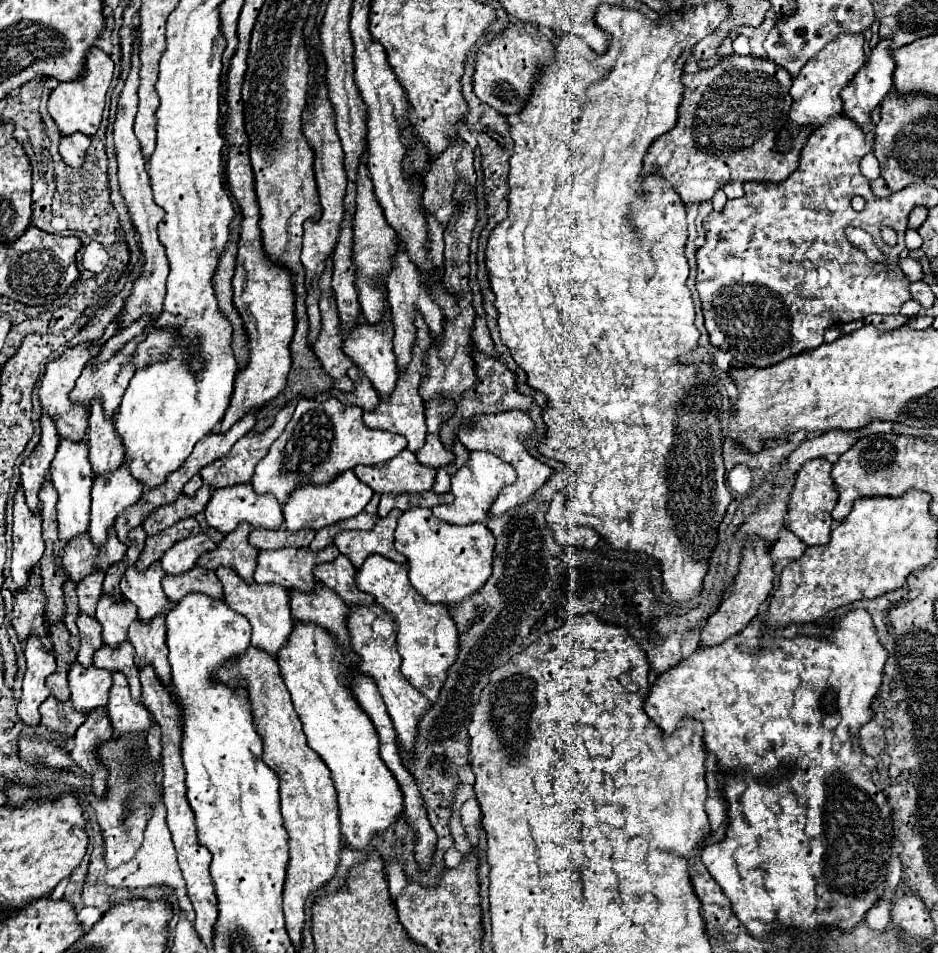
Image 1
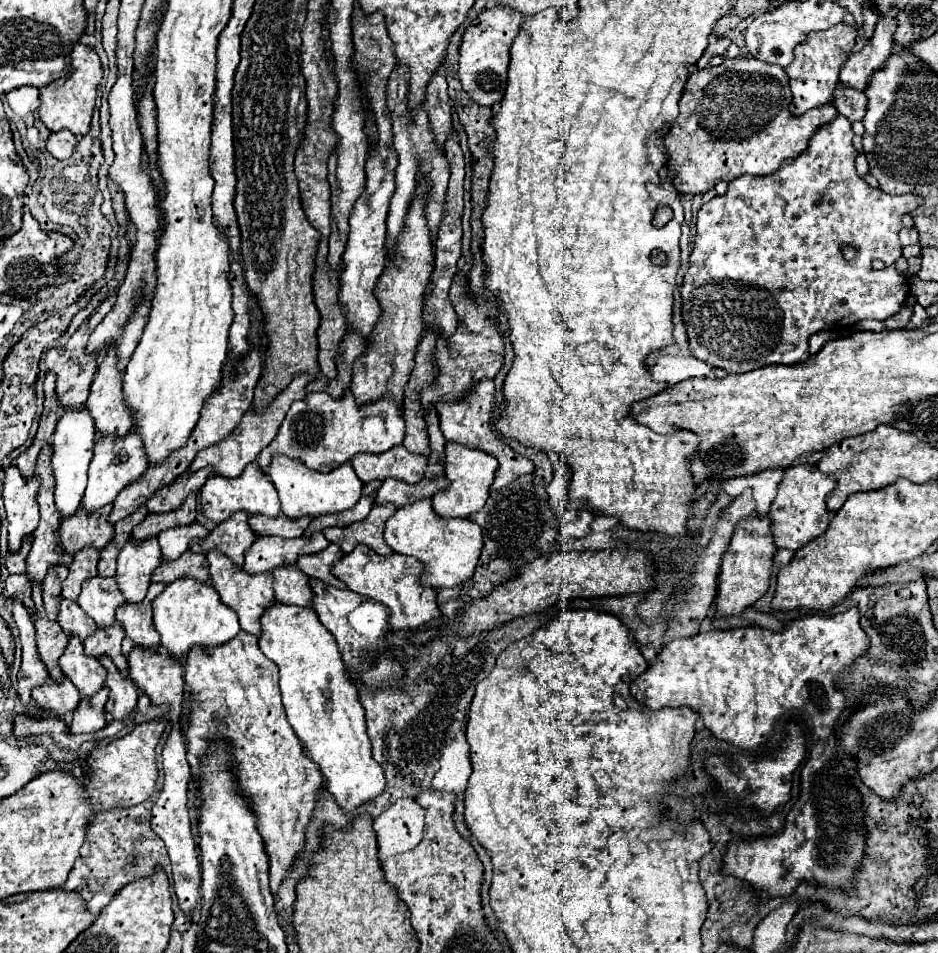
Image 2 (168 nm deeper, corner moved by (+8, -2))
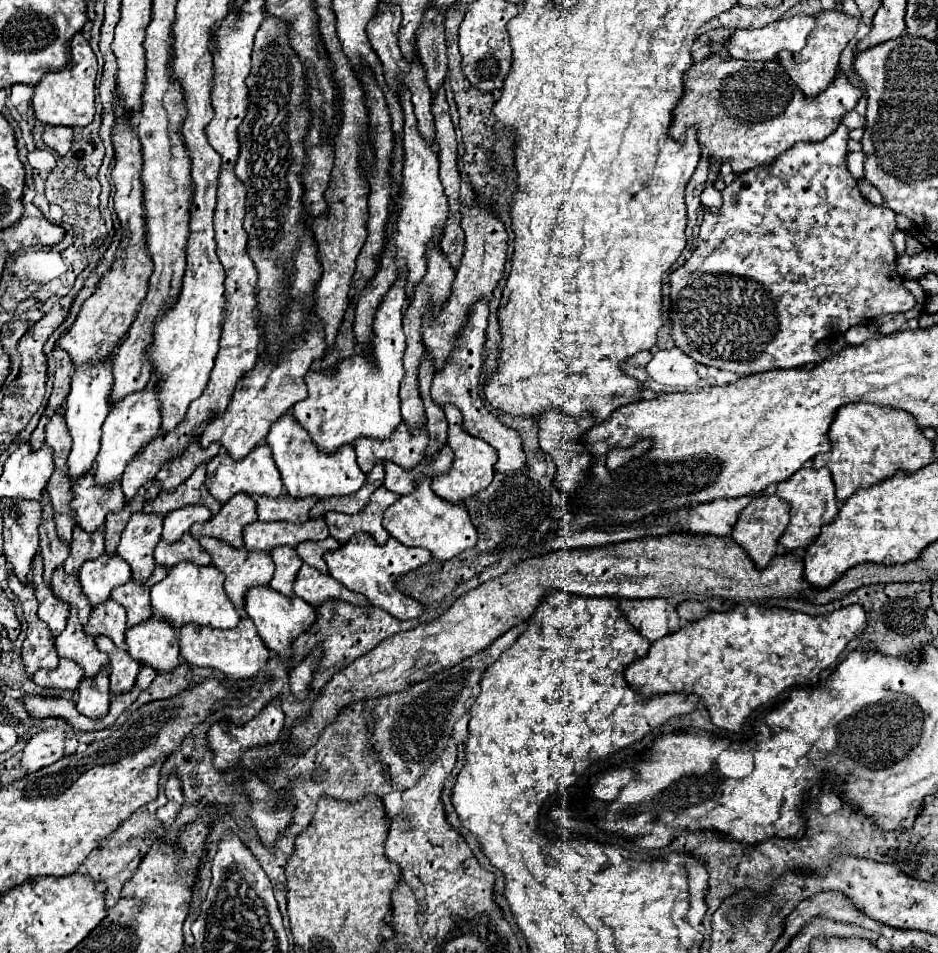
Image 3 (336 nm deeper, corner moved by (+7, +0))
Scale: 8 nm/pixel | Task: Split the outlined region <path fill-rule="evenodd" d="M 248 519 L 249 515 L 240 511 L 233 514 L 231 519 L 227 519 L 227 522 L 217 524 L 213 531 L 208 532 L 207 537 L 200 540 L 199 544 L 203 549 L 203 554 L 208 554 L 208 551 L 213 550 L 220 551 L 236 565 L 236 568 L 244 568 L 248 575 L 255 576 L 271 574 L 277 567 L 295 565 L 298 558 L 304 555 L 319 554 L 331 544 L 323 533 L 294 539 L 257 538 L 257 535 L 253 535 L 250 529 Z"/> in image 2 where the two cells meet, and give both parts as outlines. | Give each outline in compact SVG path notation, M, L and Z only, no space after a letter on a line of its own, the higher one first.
M240 511L227 519L227 522L217 524L213 531L208 532L207 537L200 540L203 554L213 550L220 551L236 568L243 568L246 551L257 539L257 535L253 535L250 529L248 519L249 515Z
M323 533L294 539L257 538L246 551L243 568L248 575L271 574L277 567L295 565L304 555L319 554L330 544Z

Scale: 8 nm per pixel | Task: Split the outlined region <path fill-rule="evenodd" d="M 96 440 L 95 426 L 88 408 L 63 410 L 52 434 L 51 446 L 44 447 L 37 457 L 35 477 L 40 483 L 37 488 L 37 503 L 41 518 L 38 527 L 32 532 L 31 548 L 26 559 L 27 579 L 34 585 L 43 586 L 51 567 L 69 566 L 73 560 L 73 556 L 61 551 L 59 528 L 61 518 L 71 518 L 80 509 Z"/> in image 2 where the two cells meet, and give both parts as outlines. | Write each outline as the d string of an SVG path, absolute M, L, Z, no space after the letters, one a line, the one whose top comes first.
M88 408L83 410L63 410L60 412L56 429L51 437L52 458L50 460L55 488L54 502L61 518L71 518L80 509L87 487L87 471L93 457L97 437L93 419Z
M46 446L40 451L37 457L37 463L35 467L35 477L38 478L40 483L37 488L37 503L40 508L40 522L38 527L34 529L31 535L31 548L28 552L28 558L26 559L26 572L27 579L34 585L43 586L44 578L48 574L48 570L55 566L69 566L73 556L61 551L59 528L61 523L61 516L57 514L57 510L54 502L53 488L55 488L55 482L53 480L53 472L51 466L52 458L51 446Z

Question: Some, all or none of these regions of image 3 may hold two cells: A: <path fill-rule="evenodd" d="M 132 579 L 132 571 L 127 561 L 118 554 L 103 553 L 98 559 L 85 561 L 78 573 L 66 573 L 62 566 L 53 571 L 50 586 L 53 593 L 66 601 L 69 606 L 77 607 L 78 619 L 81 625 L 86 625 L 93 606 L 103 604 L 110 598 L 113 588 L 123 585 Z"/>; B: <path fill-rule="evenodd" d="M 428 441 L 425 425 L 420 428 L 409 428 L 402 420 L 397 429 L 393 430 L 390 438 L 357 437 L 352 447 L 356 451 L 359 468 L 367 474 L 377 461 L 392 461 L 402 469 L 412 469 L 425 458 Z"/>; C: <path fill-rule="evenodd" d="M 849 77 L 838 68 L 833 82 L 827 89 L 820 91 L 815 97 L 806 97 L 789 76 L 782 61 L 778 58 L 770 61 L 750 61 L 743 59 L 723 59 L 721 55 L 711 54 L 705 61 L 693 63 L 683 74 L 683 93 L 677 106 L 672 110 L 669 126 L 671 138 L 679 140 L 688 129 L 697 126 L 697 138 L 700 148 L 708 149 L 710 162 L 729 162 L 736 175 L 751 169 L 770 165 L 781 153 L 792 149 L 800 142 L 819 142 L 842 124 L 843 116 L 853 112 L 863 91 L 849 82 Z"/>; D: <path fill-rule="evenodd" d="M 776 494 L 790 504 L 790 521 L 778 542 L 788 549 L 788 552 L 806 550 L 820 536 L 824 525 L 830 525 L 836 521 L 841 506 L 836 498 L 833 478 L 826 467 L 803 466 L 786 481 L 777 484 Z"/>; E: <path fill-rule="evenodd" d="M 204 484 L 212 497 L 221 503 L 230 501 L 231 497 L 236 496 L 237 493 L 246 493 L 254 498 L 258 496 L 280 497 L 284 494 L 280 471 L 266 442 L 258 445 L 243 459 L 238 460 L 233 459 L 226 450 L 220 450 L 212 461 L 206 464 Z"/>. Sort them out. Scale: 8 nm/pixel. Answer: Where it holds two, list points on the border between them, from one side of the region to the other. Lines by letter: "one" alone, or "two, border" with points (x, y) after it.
A: two, border (78, 573), (77, 577), (80, 586), (92, 606)
B: one
C: one
D: one
E: one

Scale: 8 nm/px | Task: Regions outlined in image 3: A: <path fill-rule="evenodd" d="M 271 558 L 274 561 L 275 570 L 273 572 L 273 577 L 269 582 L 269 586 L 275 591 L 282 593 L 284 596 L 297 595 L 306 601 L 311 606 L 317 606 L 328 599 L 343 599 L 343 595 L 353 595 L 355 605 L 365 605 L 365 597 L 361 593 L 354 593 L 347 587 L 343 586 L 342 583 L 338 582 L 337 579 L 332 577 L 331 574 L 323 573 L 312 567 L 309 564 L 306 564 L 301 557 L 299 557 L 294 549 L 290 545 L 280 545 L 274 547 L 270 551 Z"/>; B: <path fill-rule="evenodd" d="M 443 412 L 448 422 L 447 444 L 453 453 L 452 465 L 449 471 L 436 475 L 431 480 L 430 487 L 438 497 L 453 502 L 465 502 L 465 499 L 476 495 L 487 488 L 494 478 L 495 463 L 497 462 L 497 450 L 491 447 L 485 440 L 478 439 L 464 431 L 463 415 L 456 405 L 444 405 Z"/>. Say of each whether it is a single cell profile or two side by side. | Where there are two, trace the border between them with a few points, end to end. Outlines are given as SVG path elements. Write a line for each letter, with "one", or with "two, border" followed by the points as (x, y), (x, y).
A: two, border (303, 561), (292, 584), (292, 591), (294, 593)
B: one

